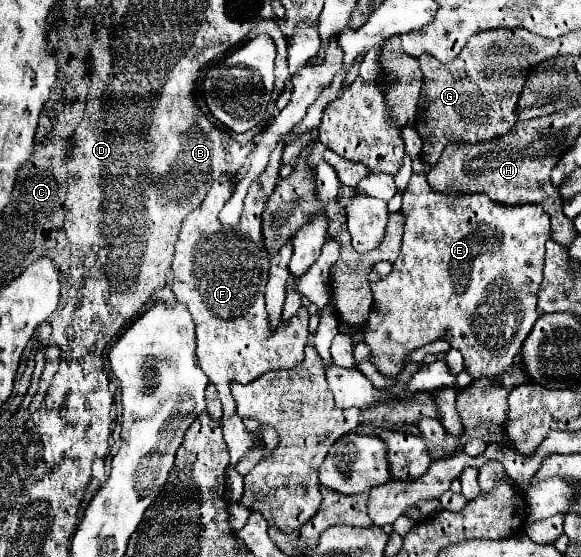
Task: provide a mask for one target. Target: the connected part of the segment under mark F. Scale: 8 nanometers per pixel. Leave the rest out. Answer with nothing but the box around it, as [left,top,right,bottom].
[171,142,309,466]

